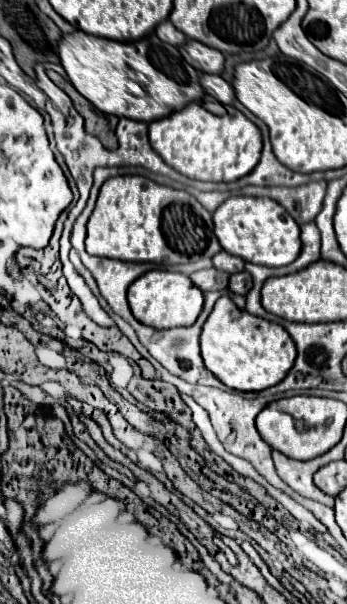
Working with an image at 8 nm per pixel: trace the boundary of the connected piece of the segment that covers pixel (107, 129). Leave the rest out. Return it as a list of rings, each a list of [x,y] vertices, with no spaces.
[[[47,70],[47,76],[49,76],[49,78],[51,78],[63,92],[67,92],[67,94],[71,96],[71,100],[73,100],[77,112],[85,118],[85,130],[87,130],[91,136],[99,138],[101,144],[105,144],[105,148],[115,150],[115,148],[117,148],[115,126],[117,126],[119,118],[115,118],[115,116],[107,116],[107,114],[99,112],[95,106],[89,104],[89,100],[85,100],[85,98],[73,88],[73,84],[71,84],[67,78],[59,76],[57,72]]]

